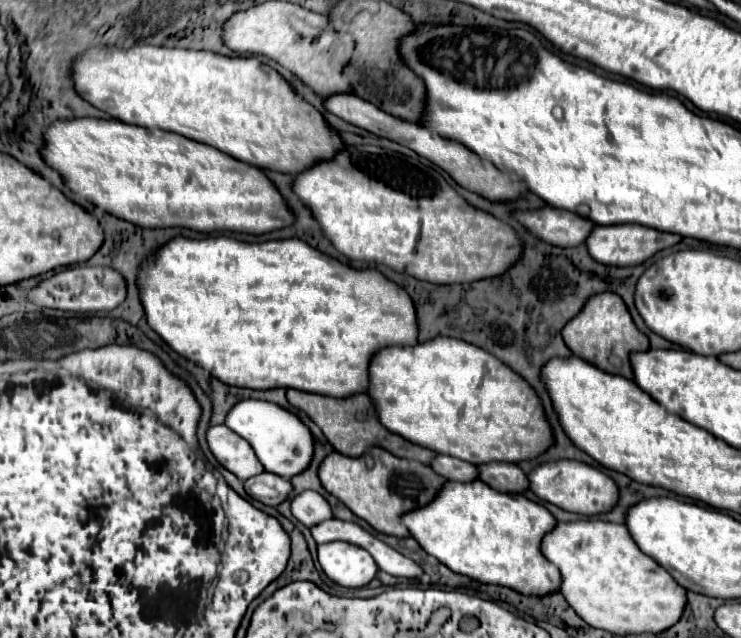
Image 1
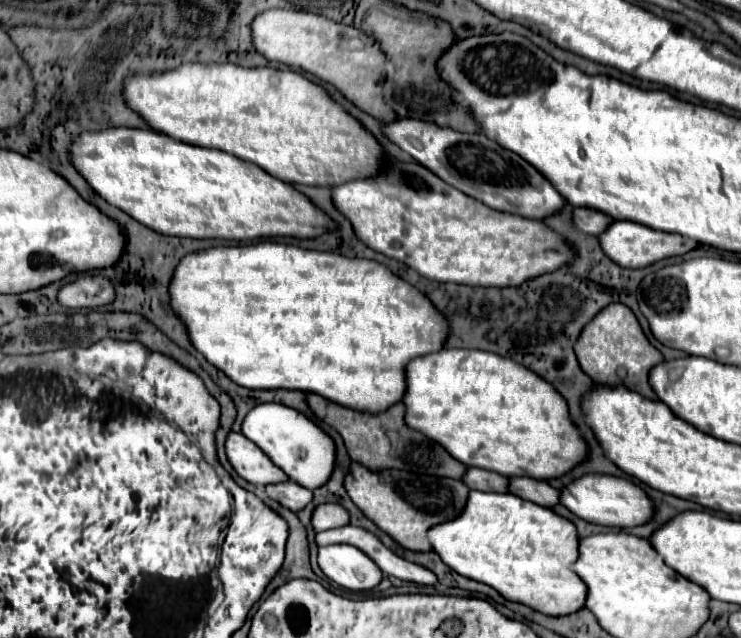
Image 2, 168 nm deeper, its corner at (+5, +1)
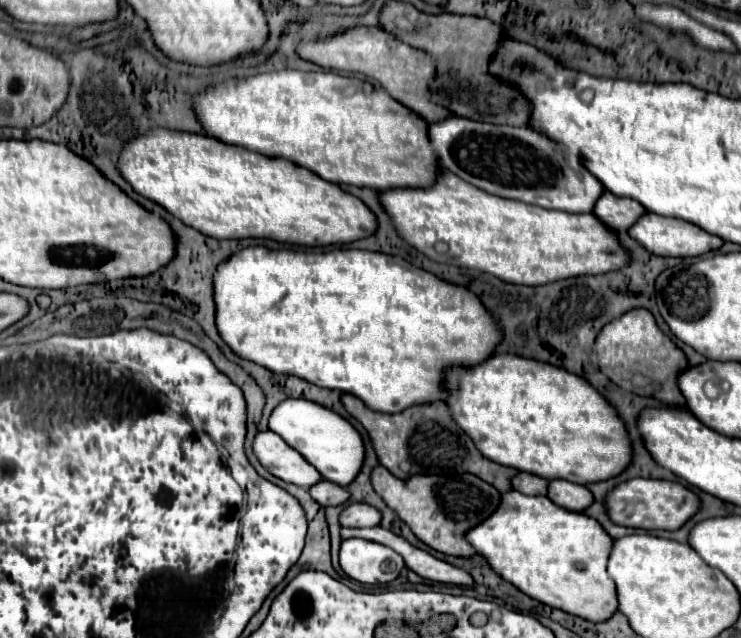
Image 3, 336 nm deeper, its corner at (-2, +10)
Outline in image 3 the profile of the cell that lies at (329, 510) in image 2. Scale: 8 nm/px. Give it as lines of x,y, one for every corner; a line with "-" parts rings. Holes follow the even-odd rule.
350,504
344,508
344,512
340,514
340,524
342,526
350,526
350,528
366,528
366,526
376,526
380,524
382,514
368,504

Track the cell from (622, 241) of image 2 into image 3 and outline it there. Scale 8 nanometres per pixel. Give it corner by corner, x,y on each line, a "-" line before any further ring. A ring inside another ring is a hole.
644,214
630,230
628,234
644,244
652,254
658,256
676,256
676,258
692,258
692,256
702,256
710,250
718,250
724,240
720,236
712,236
706,230
700,230
700,226
684,222
680,218
664,218
660,214

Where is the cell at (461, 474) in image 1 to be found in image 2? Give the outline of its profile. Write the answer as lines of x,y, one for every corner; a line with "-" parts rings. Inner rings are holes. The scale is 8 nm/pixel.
465,467
465,477
461,477
461,481
469,487
469,489
479,489
479,491
507,491
507,477
493,473
493,471
485,471
485,469
477,469
477,467

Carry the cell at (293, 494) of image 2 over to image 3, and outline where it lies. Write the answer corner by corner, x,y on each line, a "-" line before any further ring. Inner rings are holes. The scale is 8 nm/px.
322,480
316,486
312,486
310,494
324,508
326,506
342,506
350,500
350,492
346,488
334,484
334,482
328,482
328,480

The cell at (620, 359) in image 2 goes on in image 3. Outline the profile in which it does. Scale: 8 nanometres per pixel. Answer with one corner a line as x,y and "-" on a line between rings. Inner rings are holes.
630,310
604,326
604,330
596,338
596,356
598,356
598,366
600,370
612,378
614,384
620,388
626,388
630,392
656,398
668,406
684,406
686,400
678,388
678,374
682,374
690,364
686,354
656,326
654,316
644,310
-
636,376
644,376
652,380
654,384
648,384
646,388
640,388
634,384

